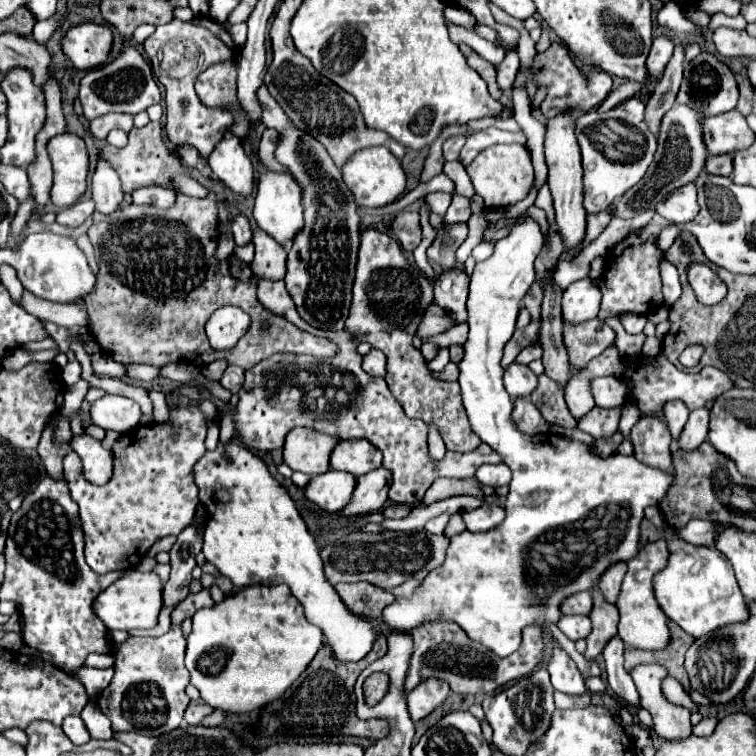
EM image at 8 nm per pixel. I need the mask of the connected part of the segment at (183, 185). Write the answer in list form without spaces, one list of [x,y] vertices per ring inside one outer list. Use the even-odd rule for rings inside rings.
[[[177,176],[177,178],[173,178],[173,184],[175,184],[183,194],[197,196],[197,198],[207,198],[207,196],[209,196],[209,190],[207,190],[205,186],[201,186],[197,180],[189,178],[189,176]]]

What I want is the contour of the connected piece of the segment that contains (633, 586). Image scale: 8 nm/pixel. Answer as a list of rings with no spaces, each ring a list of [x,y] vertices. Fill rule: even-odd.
[[[655,540],[645,544],[639,554],[635,558],[631,558],[627,562],[627,574],[621,586],[621,594],[617,600],[617,608],[621,614],[619,620],[619,638],[631,646],[631,648],[639,648],[639,650],[661,650],[669,644],[671,634],[669,634],[669,618],[665,616],[665,612],[661,610],[661,606],[655,600],[653,594],[653,576],[667,566],[669,560],[669,550],[665,540]]]

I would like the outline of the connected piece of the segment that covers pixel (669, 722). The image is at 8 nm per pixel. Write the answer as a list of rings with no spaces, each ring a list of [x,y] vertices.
[[[641,664],[631,676],[639,692],[639,704],[653,716],[653,730],[665,740],[681,740],[689,736],[691,712],[683,706],[671,704],[661,692],[661,682],[667,676],[667,670],[661,664]]]

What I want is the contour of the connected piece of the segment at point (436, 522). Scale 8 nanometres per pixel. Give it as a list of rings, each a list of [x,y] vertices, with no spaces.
[[[441,514],[441,516],[433,518],[433,520],[429,520],[429,522],[425,524],[425,530],[431,532],[431,534],[443,534],[447,522],[449,522],[449,516],[447,516],[447,514]]]

